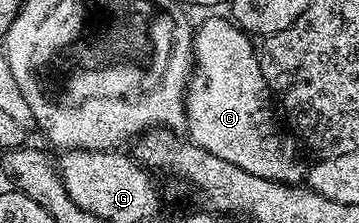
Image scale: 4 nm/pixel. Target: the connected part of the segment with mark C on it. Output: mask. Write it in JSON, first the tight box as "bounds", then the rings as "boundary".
{"bounds":[185,18,307,183],"boundary":[[[209,18],[205,23],[201,22],[193,35],[195,73],[190,78],[185,92],[188,137],[196,146],[218,154],[223,160],[243,168],[243,172],[251,172],[251,176],[263,176],[272,182],[300,183],[306,177],[307,166],[306,163],[301,163],[301,158],[297,155],[298,139],[292,133],[286,132],[283,126],[281,131],[281,126],[273,115],[275,102],[268,84],[263,80],[261,60],[255,49],[254,39],[236,22],[225,18]]]}

